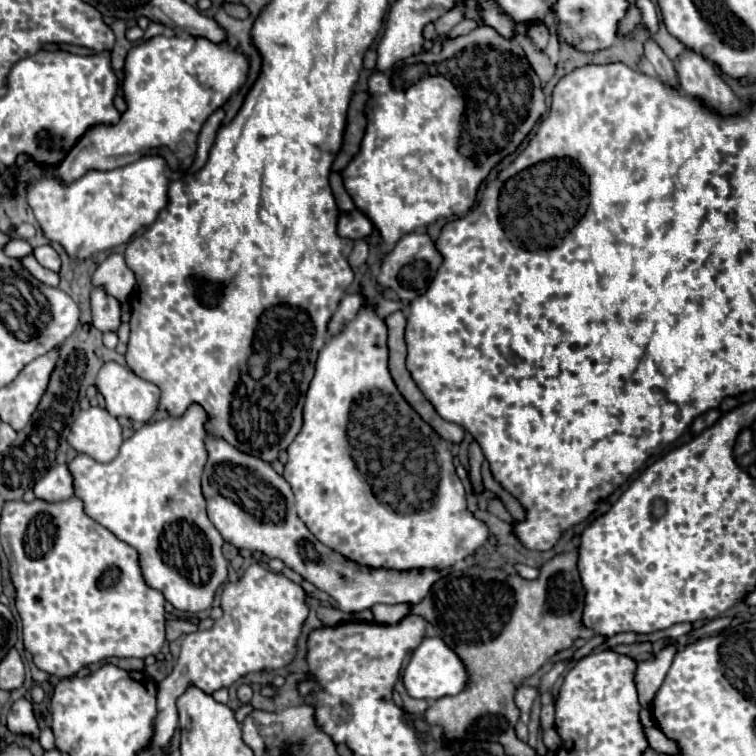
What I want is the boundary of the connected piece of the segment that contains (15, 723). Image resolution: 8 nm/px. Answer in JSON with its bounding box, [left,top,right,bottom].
[7,699,39,737]

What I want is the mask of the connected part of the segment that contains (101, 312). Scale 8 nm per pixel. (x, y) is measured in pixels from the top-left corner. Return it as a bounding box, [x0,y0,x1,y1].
[91,287,121,331]

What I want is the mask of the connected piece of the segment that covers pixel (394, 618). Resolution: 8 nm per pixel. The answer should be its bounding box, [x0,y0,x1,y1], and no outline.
[371,605,411,625]

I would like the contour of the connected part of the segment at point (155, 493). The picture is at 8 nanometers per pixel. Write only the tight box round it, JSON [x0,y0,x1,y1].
[69,405,229,613]

